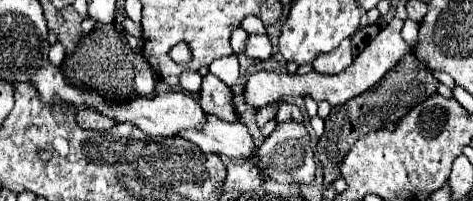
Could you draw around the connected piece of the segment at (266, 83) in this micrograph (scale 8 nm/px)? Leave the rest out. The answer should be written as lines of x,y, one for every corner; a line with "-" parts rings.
392,19
376,37
374,41
360,51
354,57
354,63
350,67
346,67
346,71
338,73
338,75
322,75
316,71
310,71
306,75
290,75
290,73
272,73
272,71
256,71
252,75
248,75
246,85
244,85
244,101
254,107
266,107
272,103
282,101
284,97
312,97
316,103
320,101
328,101
332,105
340,105
346,103
348,99
364,93
366,89
370,89
372,85
376,85
402,57
406,51
410,51
408,43
400,37
400,29
402,29
402,21
400,19

